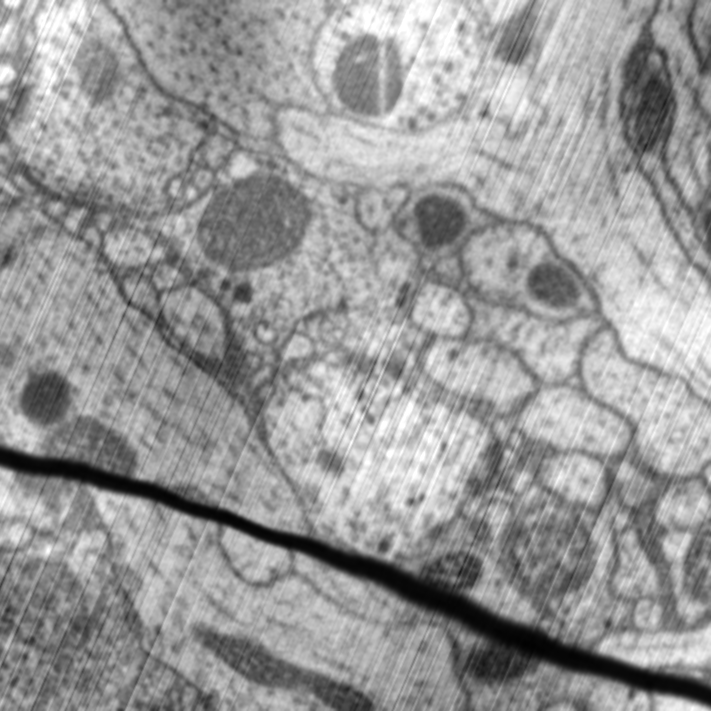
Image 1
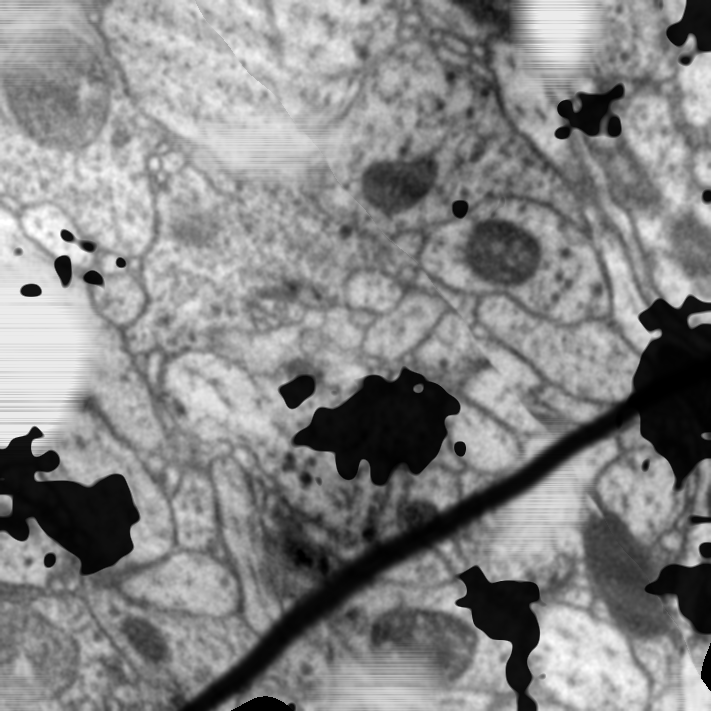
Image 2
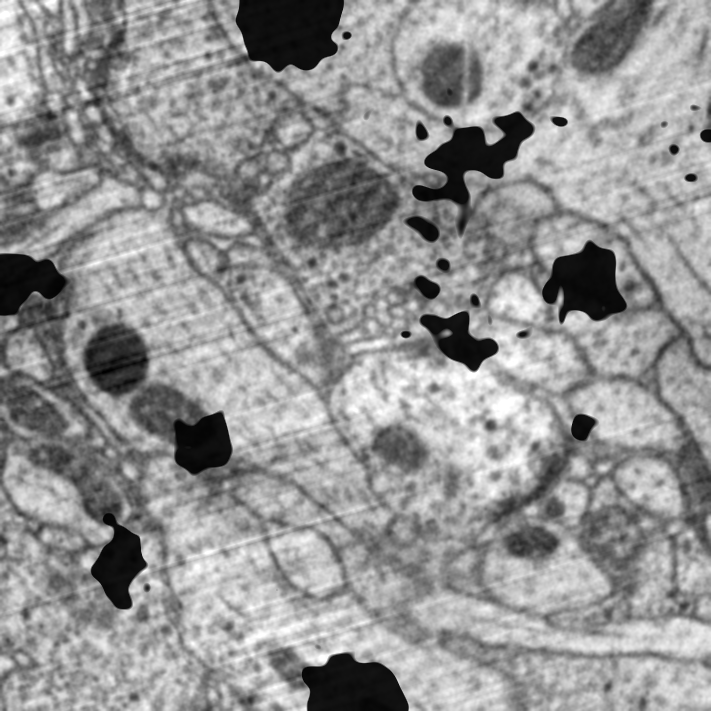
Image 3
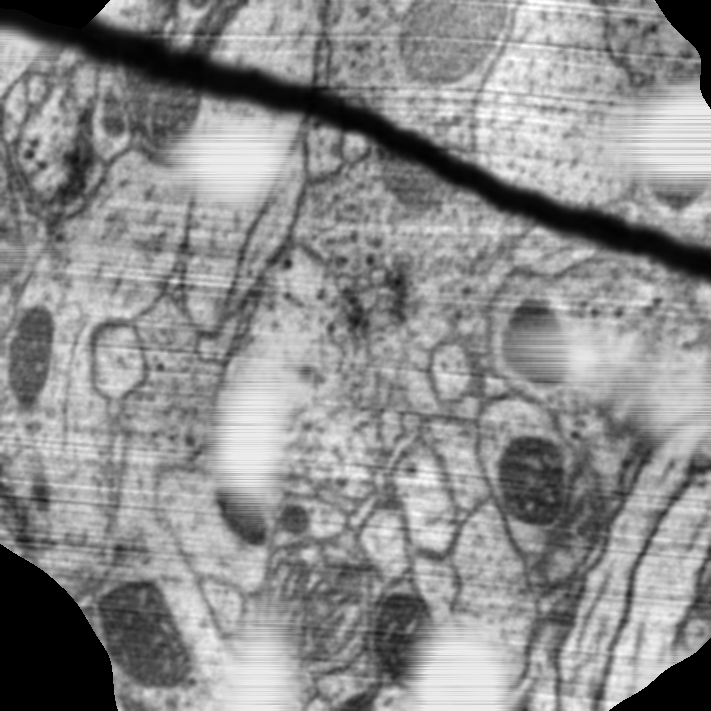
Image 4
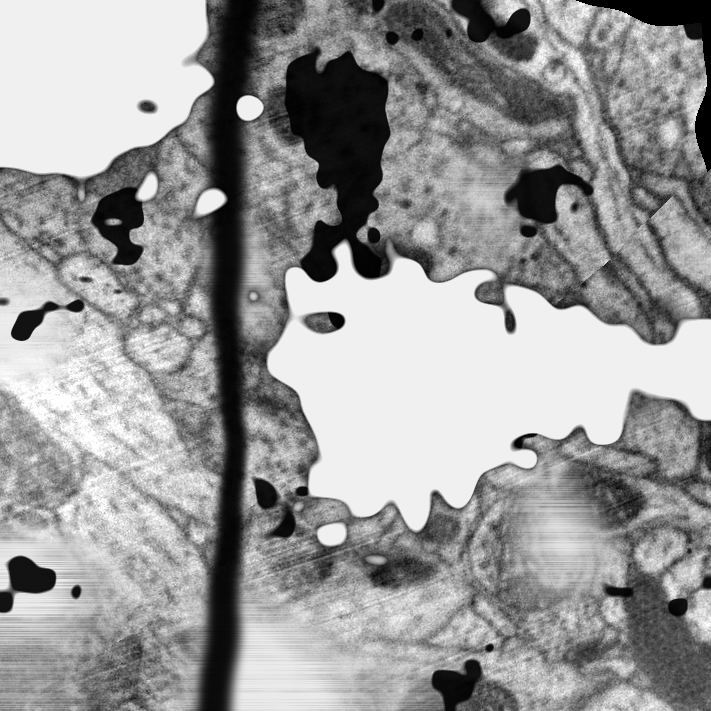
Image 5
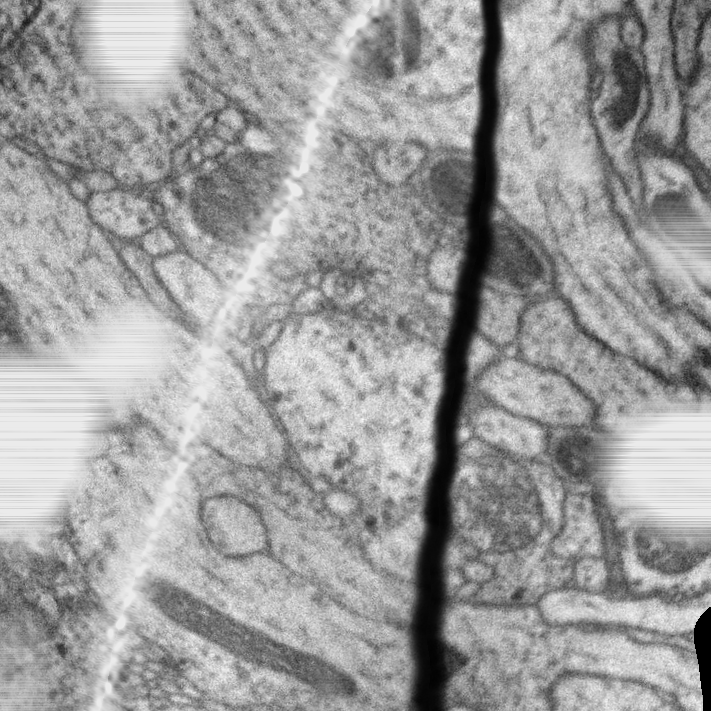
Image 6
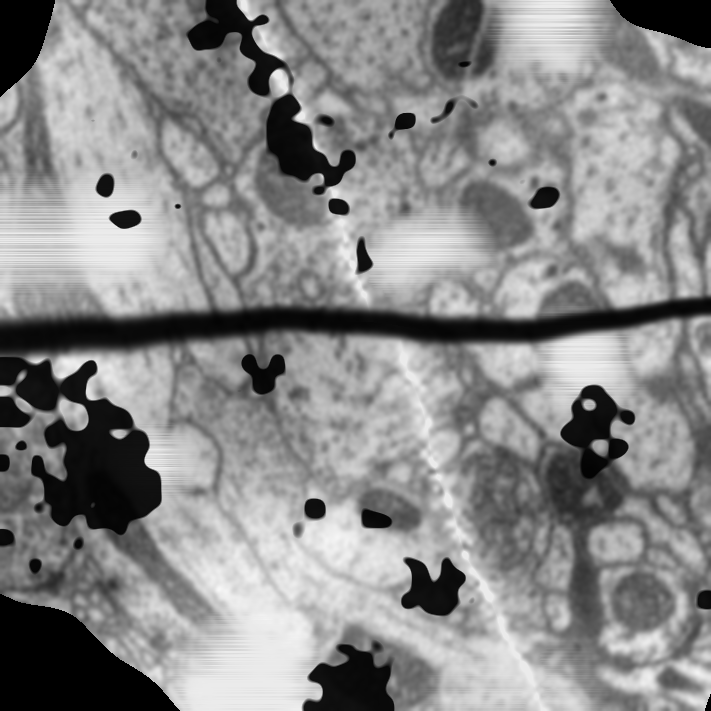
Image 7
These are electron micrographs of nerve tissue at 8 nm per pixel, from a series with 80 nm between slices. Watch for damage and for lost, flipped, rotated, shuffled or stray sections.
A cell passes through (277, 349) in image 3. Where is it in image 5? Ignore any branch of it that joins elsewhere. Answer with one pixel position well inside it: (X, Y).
(157, 347)

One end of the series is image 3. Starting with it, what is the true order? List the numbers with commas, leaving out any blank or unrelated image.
3, 1, 6, 7, 4, 5, 2

